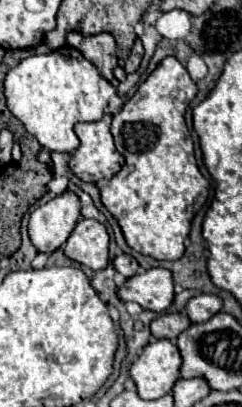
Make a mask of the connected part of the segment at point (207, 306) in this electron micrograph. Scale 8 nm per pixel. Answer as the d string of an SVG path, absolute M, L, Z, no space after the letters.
M196 295L186 303L186 313L192 323L204 323L222 309L222 299L218 295Z

